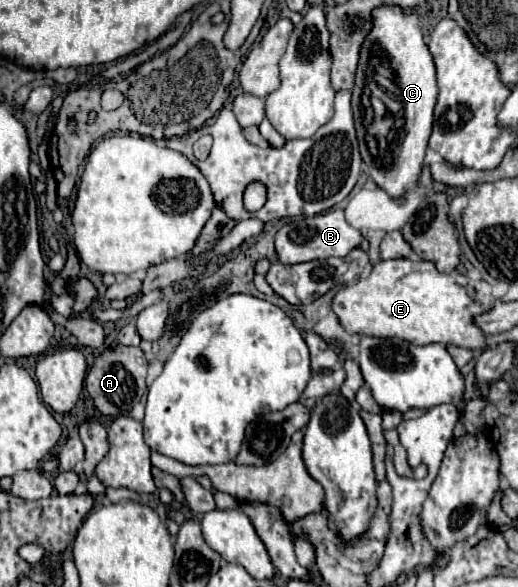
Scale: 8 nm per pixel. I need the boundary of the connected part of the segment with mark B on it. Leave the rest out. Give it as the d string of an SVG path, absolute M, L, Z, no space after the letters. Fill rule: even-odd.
M331 209L315 217L285 223L275 235L275 249L277 249L277 257L281 263L303 263L303 261L325 259L325 257L343 257L355 247L359 247L361 241L363 241L361 231L347 223L345 211Z

